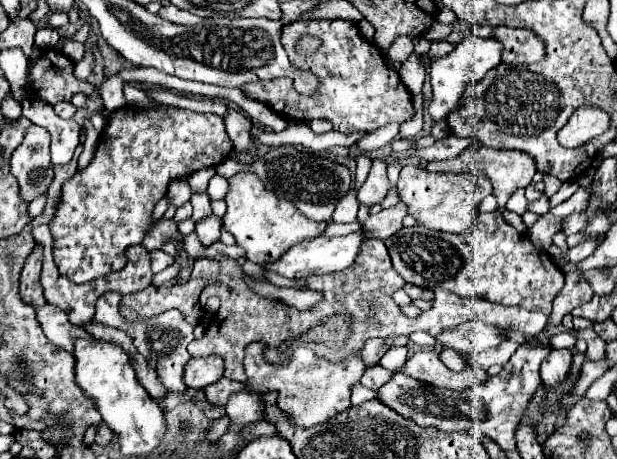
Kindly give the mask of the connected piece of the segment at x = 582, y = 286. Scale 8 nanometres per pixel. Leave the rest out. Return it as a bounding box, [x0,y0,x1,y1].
[550,273,592,323]

